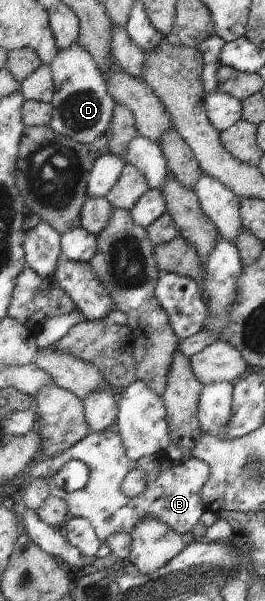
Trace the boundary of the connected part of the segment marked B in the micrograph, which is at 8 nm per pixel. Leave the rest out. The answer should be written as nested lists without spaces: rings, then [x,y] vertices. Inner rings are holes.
[[[104,430],[100,433],[89,433],[76,445],[69,447],[56,457],[40,461],[31,469],[26,468],[28,472],[26,477],[45,479],[50,485],[51,495],[62,498],[67,503],[68,513],[72,517],[90,520],[101,542],[116,532],[130,534],[131,531],[134,531],[136,524],[149,516],[169,525],[181,535],[191,535],[197,531],[199,519],[205,512],[200,490],[210,477],[210,468],[207,463],[190,456],[187,456],[178,466],[169,460],[166,467],[166,461],[164,461],[166,455],[163,456],[164,454],[158,453],[144,456],[138,461],[132,461],[126,455],[120,434]],[[161,457],[163,457],[162,466],[160,466]],[[70,460],[80,460],[89,467],[88,483],[73,492],[56,487],[53,479],[58,470],[62,469],[64,464]],[[134,468],[144,470],[147,473],[148,481],[145,490],[139,496],[129,498],[122,493],[120,486],[124,476]]]

